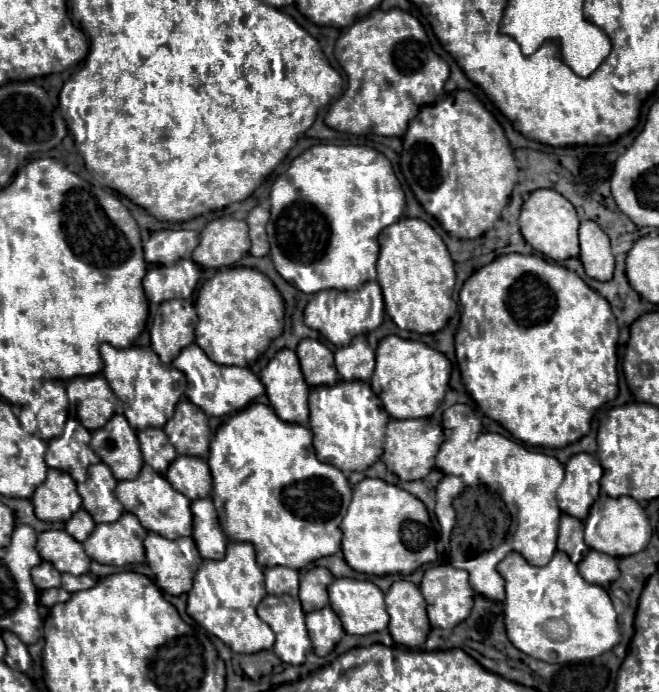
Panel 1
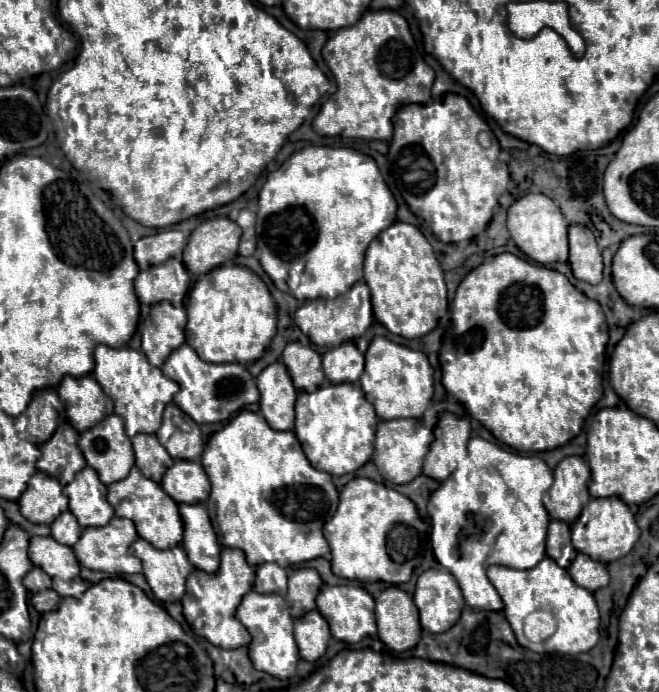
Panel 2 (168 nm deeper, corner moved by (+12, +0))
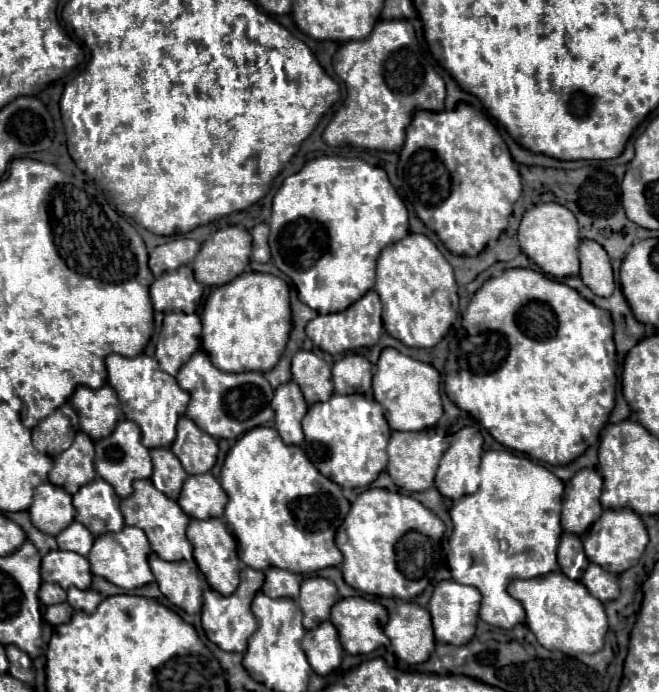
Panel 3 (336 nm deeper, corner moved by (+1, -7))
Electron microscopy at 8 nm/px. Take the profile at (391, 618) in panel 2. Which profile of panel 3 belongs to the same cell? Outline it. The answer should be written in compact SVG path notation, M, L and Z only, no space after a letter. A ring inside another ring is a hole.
M399 602L397 608L389 616L385 634L389 636L393 652L397 654L397 658L407 662L407 664L421 664L421 662L425 662L429 658L429 654L433 652L433 648L435 648L431 616L417 602Z

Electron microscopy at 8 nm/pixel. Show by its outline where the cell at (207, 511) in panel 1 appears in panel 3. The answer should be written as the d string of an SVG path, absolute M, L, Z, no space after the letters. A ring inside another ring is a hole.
M193 518L187 528L187 538L193 544L193 558L199 566L199 570L205 574L209 586L223 596L233 594L241 582L239 576L241 576L243 564L237 556L237 542L235 542L233 534L227 530L225 522L219 518L209 518L209 520L195 520Z

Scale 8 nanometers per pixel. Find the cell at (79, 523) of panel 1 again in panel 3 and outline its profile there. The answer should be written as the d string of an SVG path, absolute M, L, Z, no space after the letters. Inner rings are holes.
M71 522L71 526L67 526L57 536L57 544L59 544L59 550L69 550L69 552L77 552L81 556L87 556L87 552L93 546L93 534L83 524Z

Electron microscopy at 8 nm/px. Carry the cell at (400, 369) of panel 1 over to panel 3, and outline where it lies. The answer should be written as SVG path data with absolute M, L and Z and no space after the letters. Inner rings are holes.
M385 348L377 362L377 372L373 374L373 392L375 400L385 410L385 418L391 430L419 432L431 428L443 414L439 382L441 376L431 364L413 360L395 348Z

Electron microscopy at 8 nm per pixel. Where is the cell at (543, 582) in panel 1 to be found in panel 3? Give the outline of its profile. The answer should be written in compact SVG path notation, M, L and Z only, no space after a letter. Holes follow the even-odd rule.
M551 572L531 580L513 580L507 590L523 604L527 612L527 626L547 650L559 650L573 656L579 652L593 654L603 648L607 616L603 604L591 596L581 582L569 580L563 572Z

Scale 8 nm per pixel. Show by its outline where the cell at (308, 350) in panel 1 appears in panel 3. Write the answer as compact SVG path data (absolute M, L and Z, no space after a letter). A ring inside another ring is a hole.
M299 350L293 356L291 374L309 404L325 402L333 394L331 366L309 350Z

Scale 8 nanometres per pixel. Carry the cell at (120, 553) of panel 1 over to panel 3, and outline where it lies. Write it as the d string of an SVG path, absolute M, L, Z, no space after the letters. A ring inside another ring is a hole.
M125 526L117 534L109 532L109 534L99 536L95 540L91 552L87 554L87 560L91 562L91 572L95 576L105 578L119 588L133 590L133 588L139 588L139 586L145 586L154 581L148 561L149 552L151 552L151 548L149 548L149 540L145 536L145 532L137 526Z

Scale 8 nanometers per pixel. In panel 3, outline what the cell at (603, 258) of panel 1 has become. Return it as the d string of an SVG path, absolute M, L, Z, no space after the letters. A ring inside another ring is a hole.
M581 240L579 246L581 258L581 280L597 296L611 296L615 288L611 260L603 246L593 240Z

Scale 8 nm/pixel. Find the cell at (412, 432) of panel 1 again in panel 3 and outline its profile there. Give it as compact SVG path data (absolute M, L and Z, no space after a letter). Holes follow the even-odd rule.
M427 428L427 430L415 432L415 434L393 432L389 446L387 446L387 454L389 454L387 474L399 488L409 490L409 492L423 492L433 486L439 460L443 456L443 452L447 450L447 446L449 446L449 438L445 434L439 434L437 428Z

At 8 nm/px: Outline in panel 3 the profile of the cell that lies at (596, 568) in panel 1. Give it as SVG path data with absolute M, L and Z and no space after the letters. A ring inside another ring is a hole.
M589 564L589 568L581 578L581 584L601 602L609 602L619 596L617 576L611 572L605 572L601 566L595 566L595 564Z

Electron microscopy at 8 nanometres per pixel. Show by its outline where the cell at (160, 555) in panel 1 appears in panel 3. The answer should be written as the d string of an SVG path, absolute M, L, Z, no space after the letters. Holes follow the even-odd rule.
M157 554L149 556L149 564L153 570L153 576L159 584L159 590L167 596L167 600L185 610L187 614L199 614L201 612L201 572L197 564L191 562L167 562L161 560Z

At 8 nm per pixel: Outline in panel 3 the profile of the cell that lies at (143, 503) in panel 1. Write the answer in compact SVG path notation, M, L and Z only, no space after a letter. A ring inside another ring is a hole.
M135 480L133 482L133 494L127 496L125 500L121 500L121 512L125 518L125 524L129 526L139 526L149 542L151 542L151 550L169 562L177 562L177 560L191 560L193 556L193 548L185 536L185 530L189 526L189 516L181 510L181 506L167 498L163 492L159 492L151 480Z

